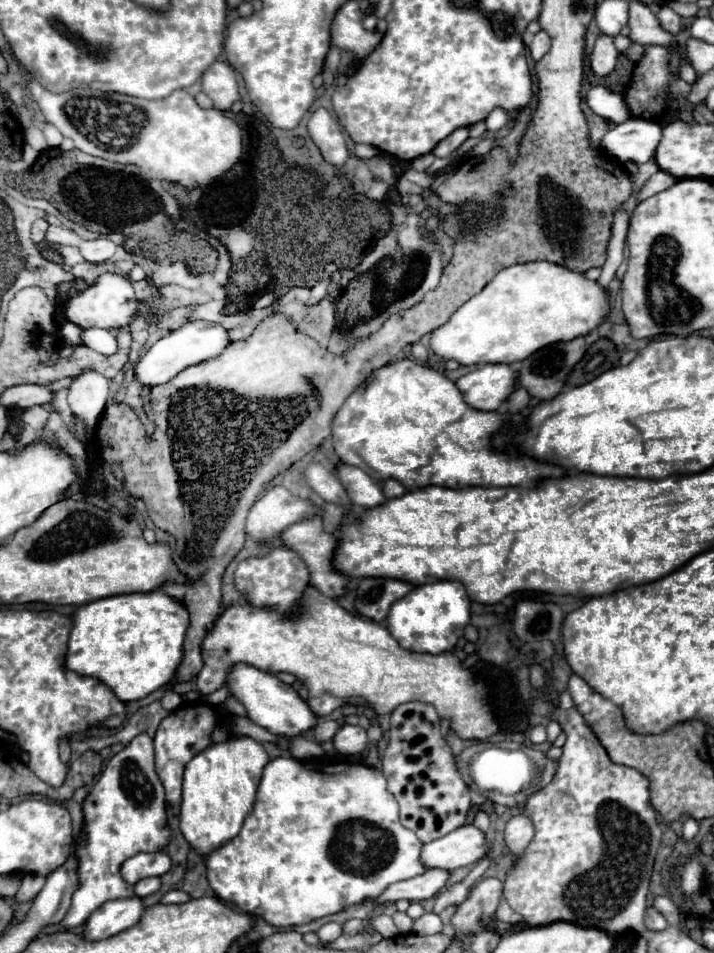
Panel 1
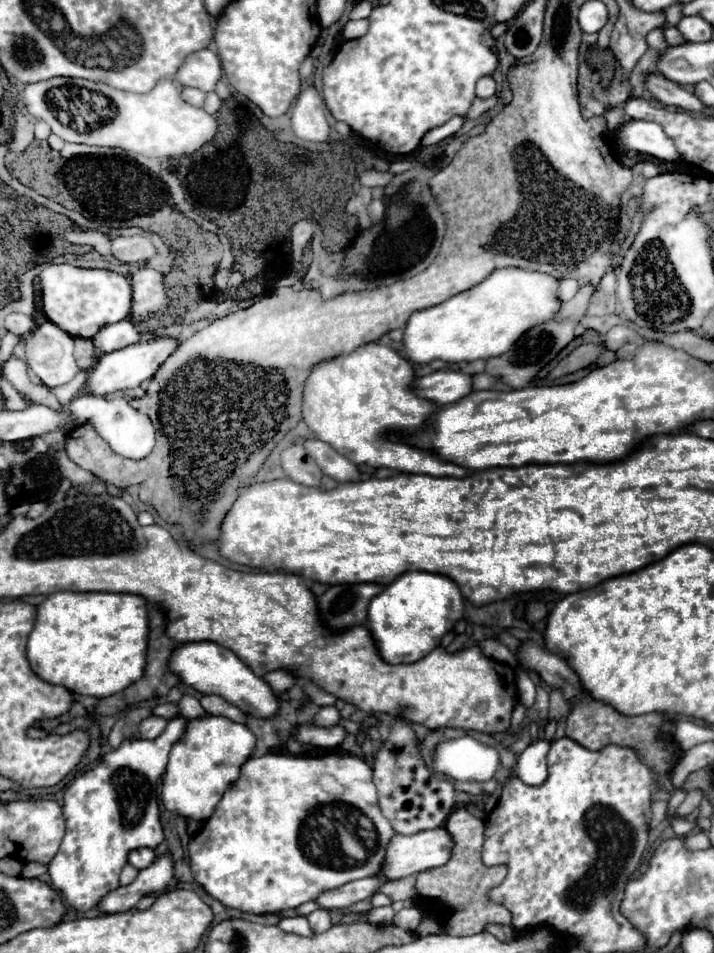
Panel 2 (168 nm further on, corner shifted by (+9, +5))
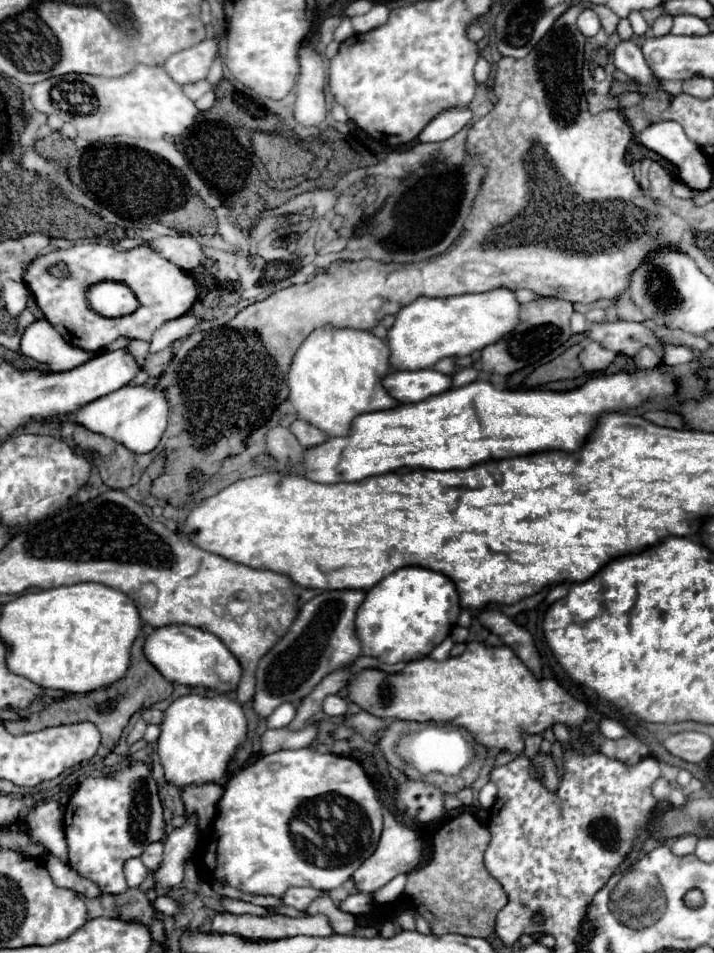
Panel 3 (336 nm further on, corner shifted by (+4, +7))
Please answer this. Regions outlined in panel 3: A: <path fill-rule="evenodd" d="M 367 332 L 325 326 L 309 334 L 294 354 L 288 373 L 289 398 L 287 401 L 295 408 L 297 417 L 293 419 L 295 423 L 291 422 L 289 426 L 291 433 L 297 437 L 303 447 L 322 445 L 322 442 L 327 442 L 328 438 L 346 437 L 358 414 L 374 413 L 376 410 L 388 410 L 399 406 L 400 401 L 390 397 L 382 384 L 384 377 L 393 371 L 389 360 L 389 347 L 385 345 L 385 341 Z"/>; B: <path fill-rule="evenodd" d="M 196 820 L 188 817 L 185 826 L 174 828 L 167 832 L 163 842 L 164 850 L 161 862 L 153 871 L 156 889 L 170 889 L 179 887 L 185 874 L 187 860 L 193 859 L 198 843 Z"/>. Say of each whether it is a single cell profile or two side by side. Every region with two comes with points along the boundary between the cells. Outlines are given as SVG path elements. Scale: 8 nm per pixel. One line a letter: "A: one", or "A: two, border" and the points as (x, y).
A: two, border (297, 417), (310, 422), (328, 437)
B: one

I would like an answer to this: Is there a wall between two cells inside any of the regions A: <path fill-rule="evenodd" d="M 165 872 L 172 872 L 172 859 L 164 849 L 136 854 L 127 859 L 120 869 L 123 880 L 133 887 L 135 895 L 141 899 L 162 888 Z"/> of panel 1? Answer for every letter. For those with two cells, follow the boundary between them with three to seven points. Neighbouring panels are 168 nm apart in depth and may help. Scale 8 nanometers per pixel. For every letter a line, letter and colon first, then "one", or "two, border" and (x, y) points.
A: two, border (163, 878), (161, 876), (145, 877), (133, 887)

